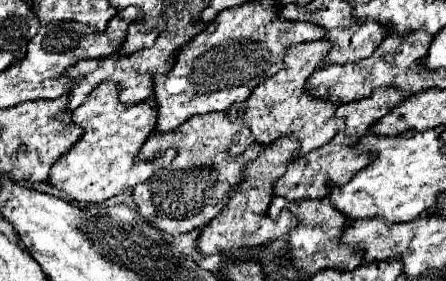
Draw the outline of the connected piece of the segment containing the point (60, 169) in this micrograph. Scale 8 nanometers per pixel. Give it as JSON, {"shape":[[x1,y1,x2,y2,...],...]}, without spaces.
{"shape":[[98,83,94,87,84,105,72,111,74,123,84,127,82,139,50,169,48,183,62,189,78,203,102,203,138,183,146,183,158,169,169,163,162,154,154,161,134,161,144,139,156,129,156,105,152,99,146,99,144,103,134,103,134,107,124,107,118,95,120,87,116,87,116,83]]}

